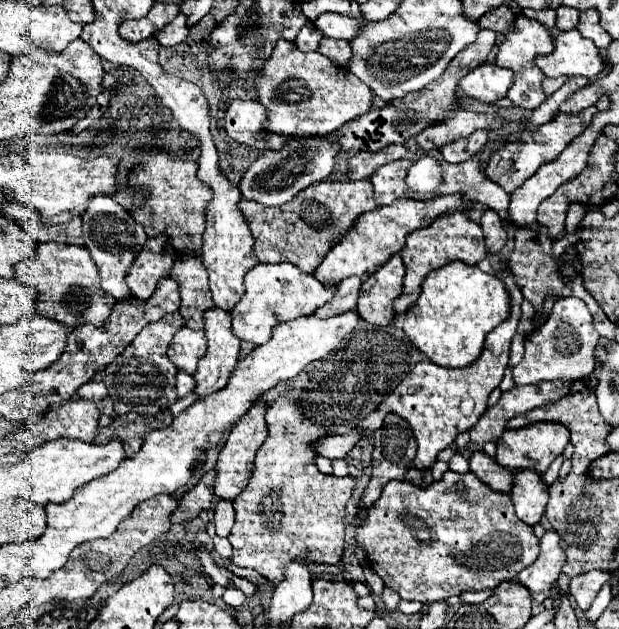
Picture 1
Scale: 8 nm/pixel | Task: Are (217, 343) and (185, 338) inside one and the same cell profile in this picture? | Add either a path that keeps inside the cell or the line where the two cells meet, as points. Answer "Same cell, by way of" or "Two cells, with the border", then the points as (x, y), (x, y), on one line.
Two cells, with the border (194, 376), (196, 374), (197, 366), (200, 362), (200, 359), (204, 357), (207, 351), (207, 339), (204, 330)

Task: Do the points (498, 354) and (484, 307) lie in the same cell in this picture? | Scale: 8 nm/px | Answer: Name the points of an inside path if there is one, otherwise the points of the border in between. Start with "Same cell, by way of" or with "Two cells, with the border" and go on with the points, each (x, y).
Two cells, with the border (445, 367), (464, 368), (474, 363), (476, 359), (480, 358), (484, 350), (488, 333), (510, 317), (511, 297), (506, 284), (501, 279)

